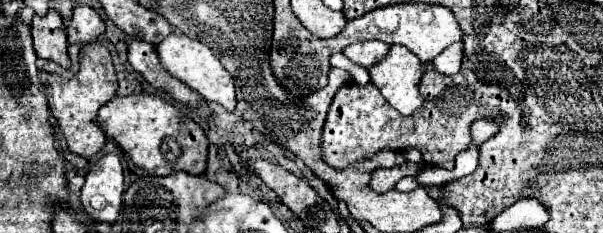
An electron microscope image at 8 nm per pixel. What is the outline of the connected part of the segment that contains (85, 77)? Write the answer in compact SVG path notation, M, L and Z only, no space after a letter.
M88 43L82 47L80 71L72 79L64 79L58 73L48 75L48 79L46 79L48 105L62 129L68 149L72 153L78 153L82 157L92 157L104 147L106 133L98 125L96 113L104 103L108 103L114 97L116 87L118 87L118 81L116 81L112 57L110 57L110 51L102 43Z

